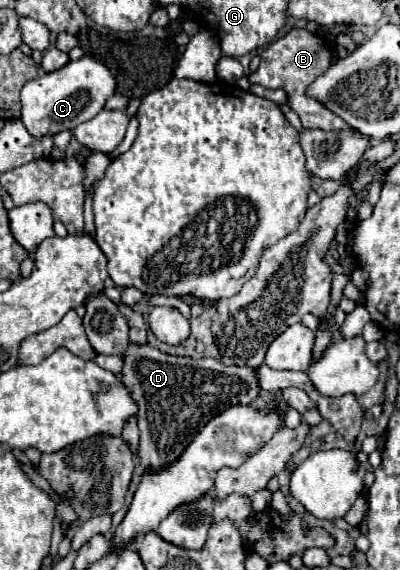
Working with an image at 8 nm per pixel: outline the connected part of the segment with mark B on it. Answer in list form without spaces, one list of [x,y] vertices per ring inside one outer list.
[[[293,28],[285,36],[281,36],[279,40],[275,40],[267,48],[263,48],[259,52],[259,58],[261,58],[261,64],[259,64],[257,72],[249,74],[249,82],[261,84],[269,90],[277,90],[277,88],[285,90],[287,106],[299,114],[301,124],[305,128],[311,128],[311,130],[321,128],[321,130],[337,130],[337,132],[351,130],[345,120],[335,116],[325,104],[319,104],[319,100],[315,100],[307,94],[307,88],[313,84],[313,80],[317,80],[323,72],[327,72],[327,68],[331,68],[331,64],[339,62],[335,52],[325,44],[325,40],[321,36],[311,34],[305,28]]]

